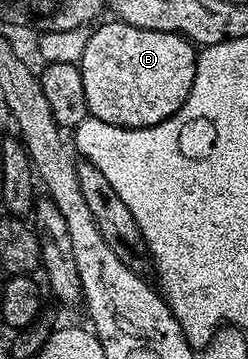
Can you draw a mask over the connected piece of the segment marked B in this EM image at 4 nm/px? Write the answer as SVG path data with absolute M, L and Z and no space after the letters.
M109 20L109 24L97 23L87 33L85 52L79 60L88 111L119 128L160 124L181 108L194 86L197 49L179 32L142 30L122 20Z

